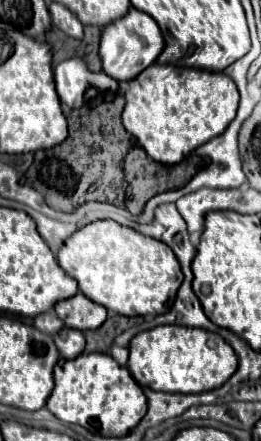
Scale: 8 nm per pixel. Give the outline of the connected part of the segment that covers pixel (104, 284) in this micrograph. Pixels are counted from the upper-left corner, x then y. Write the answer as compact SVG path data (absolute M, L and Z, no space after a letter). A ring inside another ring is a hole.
M109 219L93 221L75 231L59 249L57 261L77 279L85 297L127 317L165 313L183 281L179 261L167 245Z

